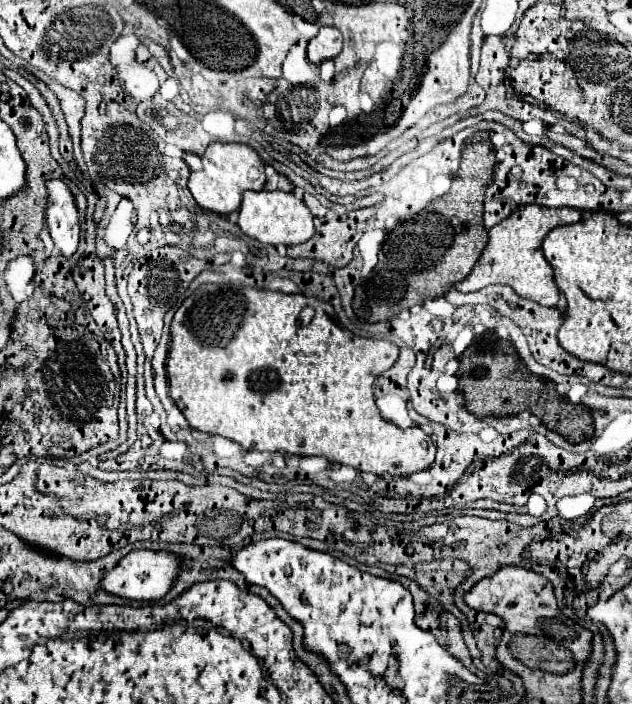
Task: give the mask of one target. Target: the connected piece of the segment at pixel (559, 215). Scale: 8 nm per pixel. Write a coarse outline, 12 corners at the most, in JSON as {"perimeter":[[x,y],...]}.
{"perimeter":[[517,208],[459,292],[507,284],[555,306],[559,290],[541,242],[575,224],[575,208]]}

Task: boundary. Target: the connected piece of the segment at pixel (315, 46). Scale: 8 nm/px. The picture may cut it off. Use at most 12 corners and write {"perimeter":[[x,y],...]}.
{"perimeter":[[323,26],[309,40],[307,58],[313,64],[341,52],[343,36]]}

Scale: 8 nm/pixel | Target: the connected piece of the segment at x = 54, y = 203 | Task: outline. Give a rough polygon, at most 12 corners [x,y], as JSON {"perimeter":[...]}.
{"perimeter":[[63,180],[47,182],[47,228],[63,256],[79,244],[79,214]]}

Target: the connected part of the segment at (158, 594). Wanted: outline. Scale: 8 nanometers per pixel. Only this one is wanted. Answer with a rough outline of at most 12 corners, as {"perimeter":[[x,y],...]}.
{"perimeter":[[131,550],[99,586],[137,602],[161,600],[181,556]]}

